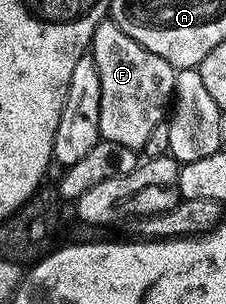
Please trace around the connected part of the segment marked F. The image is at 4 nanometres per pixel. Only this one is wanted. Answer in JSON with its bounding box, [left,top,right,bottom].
[91,18,175,150]

